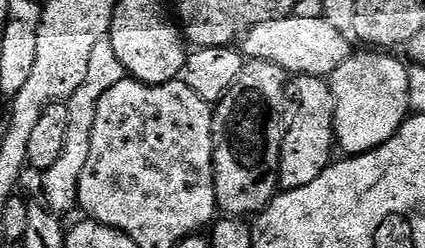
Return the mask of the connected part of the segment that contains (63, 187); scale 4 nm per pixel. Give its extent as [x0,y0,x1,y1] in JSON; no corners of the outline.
[43,40,126,216]

